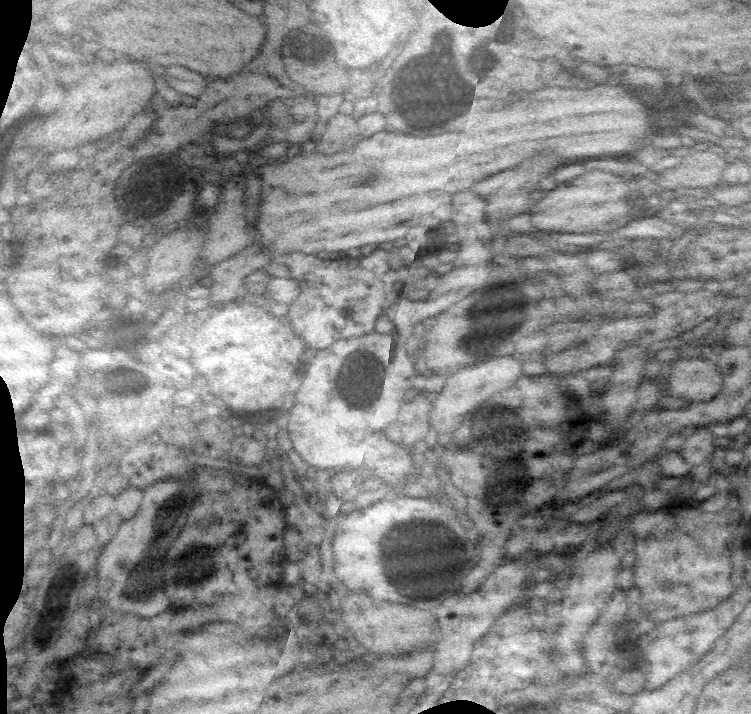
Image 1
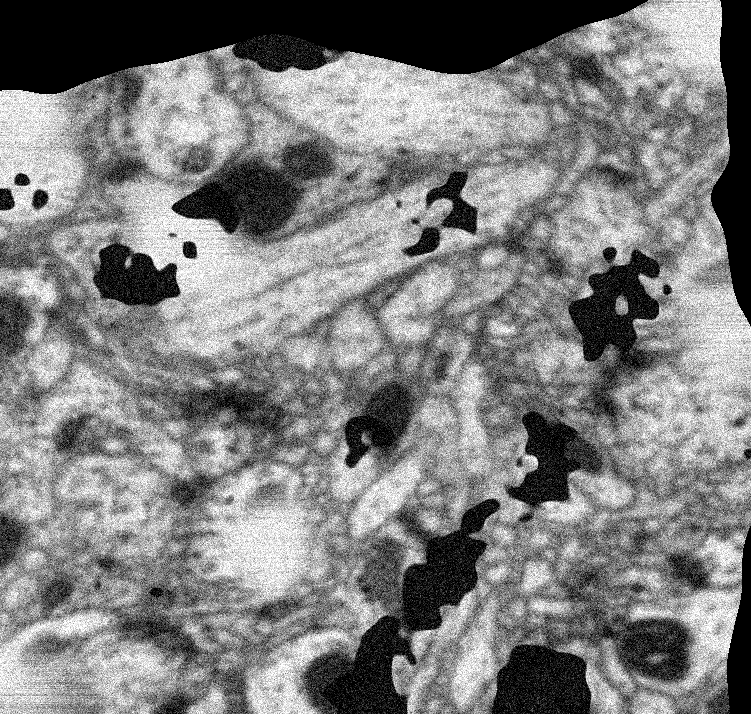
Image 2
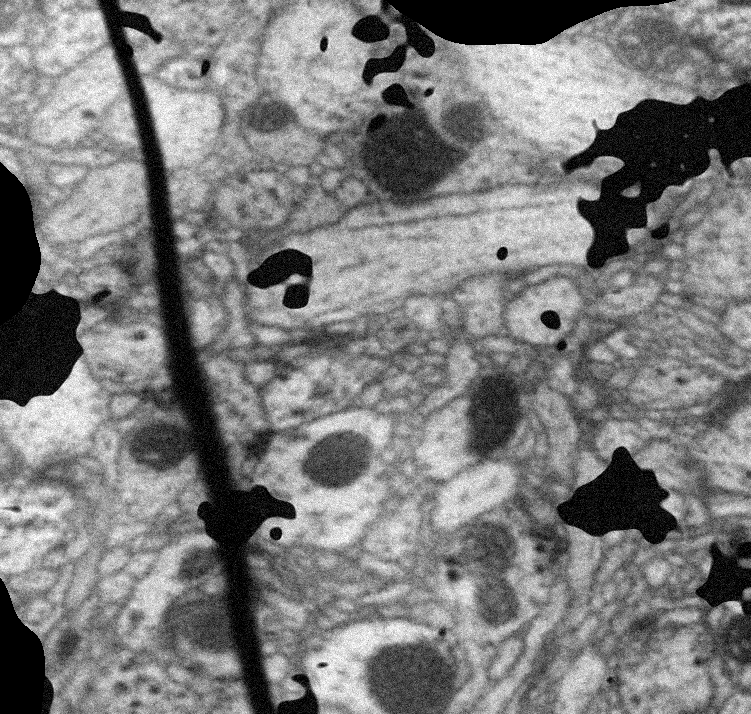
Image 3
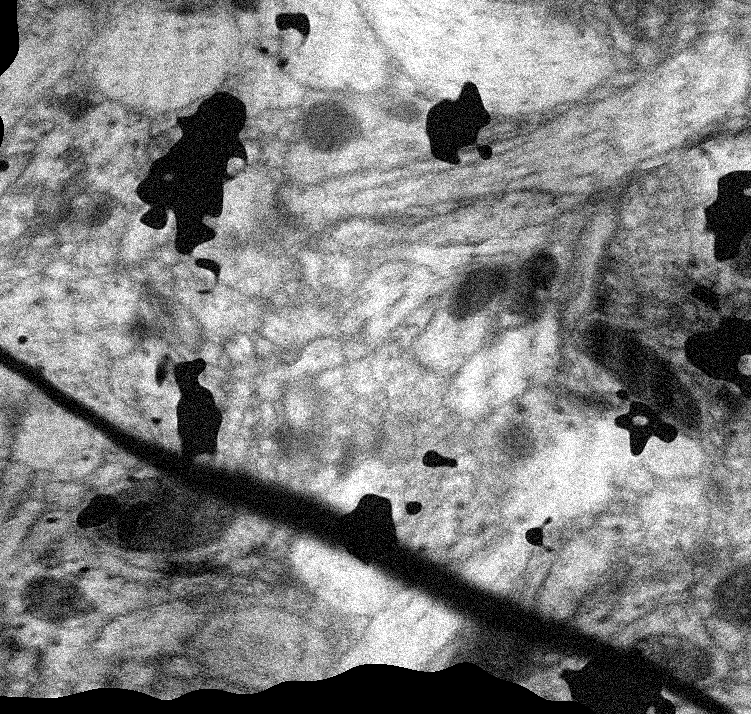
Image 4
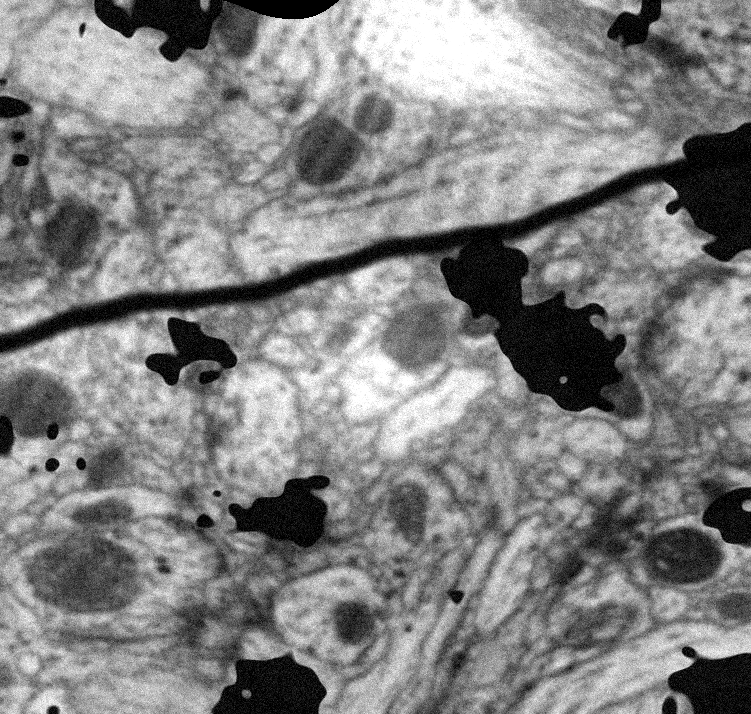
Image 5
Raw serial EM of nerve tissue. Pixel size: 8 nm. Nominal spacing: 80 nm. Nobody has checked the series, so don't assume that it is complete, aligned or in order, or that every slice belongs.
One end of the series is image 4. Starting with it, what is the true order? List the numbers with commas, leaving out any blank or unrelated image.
4, 5, 2, 3, 1

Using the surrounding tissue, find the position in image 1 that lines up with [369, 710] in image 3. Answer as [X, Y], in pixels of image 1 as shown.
[389, 590]

